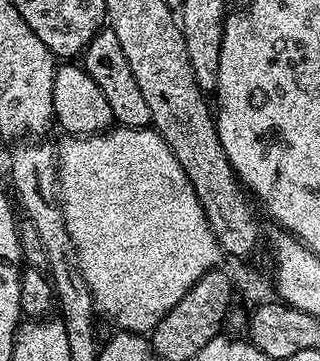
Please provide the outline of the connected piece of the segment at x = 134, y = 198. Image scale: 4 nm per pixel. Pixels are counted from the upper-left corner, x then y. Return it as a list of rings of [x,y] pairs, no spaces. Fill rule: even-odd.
[[[113,126],[104,134],[91,136],[75,136],[72,134],[64,137],[65,141],[56,145],[57,154],[57,182],[59,185],[59,199],[61,209],[67,222],[67,232],[71,234],[71,242],[75,242],[77,252],[77,264],[81,268],[83,278],[91,290],[91,298],[95,302],[98,313],[106,316],[114,325],[114,329],[122,332],[135,332],[138,334],[152,333],[156,326],[171,309],[175,302],[179,302],[185,294],[203,278],[203,274],[214,271],[217,264],[223,260],[223,253],[211,226],[207,222],[207,214],[203,212],[203,206],[199,204],[199,198],[175,154],[167,146],[167,142],[152,127],[148,128],[123,128]]]

